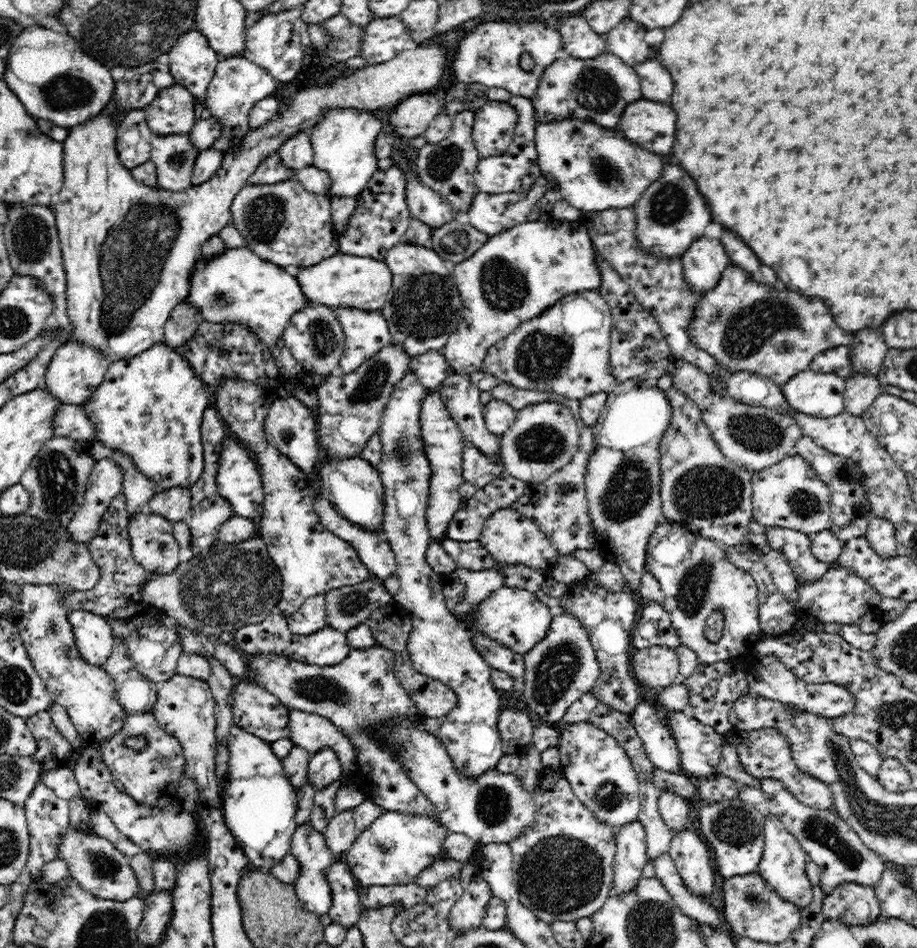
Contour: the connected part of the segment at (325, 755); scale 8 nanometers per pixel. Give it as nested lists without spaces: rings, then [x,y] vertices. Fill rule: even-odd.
[[[329,748],[312,754],[307,770],[308,783],[313,785],[316,792],[332,786],[342,775],[340,759]]]

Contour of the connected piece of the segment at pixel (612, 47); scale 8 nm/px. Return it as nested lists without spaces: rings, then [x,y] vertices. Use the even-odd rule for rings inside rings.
[[[625,17],[610,32],[604,34],[608,53],[619,56],[632,67],[650,58],[650,45],[644,40],[647,27],[642,21]]]

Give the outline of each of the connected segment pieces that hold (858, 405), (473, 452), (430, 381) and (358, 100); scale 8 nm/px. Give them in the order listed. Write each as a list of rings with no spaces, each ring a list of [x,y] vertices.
[[[853,376],[846,379],[844,391],[844,411],[860,417],[870,410],[875,398],[883,392],[883,386],[877,378]]]
[[[469,444],[462,452],[462,478],[477,488],[483,488],[488,483],[501,477],[505,470],[499,451],[494,456],[486,456]]]
[[[426,351],[420,355],[418,368],[413,374],[430,391],[435,391],[448,378],[452,368],[439,351]]]
[[[436,44],[426,46],[426,48],[420,48],[419,45],[416,45],[416,50],[404,49],[402,52],[397,53],[392,60],[375,65],[370,63],[362,67],[362,70],[358,70],[356,74],[352,74],[352,76],[348,76],[348,78],[342,78],[342,80],[338,80],[338,82],[334,82],[334,84],[330,84],[330,86],[314,86],[314,88],[310,88],[310,90],[302,90],[302,92],[298,92],[298,94],[294,96],[292,106],[290,106],[278,120],[274,120],[274,122],[268,120],[268,124],[264,124],[260,128],[249,129],[248,132],[244,134],[244,137],[241,138],[240,148],[234,147],[234,150],[232,150],[230,154],[226,154],[226,156],[222,158],[220,168],[217,169],[217,172],[214,173],[212,177],[204,181],[204,184],[193,185],[190,188],[182,189],[180,192],[172,192],[160,189],[159,187],[152,188],[143,185],[132,176],[131,169],[127,169],[120,162],[116,150],[116,134],[120,118],[114,111],[108,113],[108,111],[104,110],[100,116],[88,120],[88,122],[82,124],[82,126],[68,129],[66,139],[61,142],[63,144],[64,153],[63,187],[60,189],[52,206],[55,211],[55,221],[58,228],[61,253],[67,276],[67,314],[69,316],[69,323],[72,325],[72,330],[70,330],[69,333],[70,341],[79,344],[79,346],[92,347],[93,350],[97,350],[100,355],[104,355],[106,360],[109,360],[109,364],[114,364],[118,362],[118,360],[135,359],[136,356],[142,355],[144,351],[147,351],[148,348],[154,346],[154,344],[164,343],[165,325],[172,310],[184,300],[184,297],[190,294],[192,276],[194,276],[194,270],[196,270],[195,266],[198,264],[199,258],[202,257],[201,248],[203,244],[206,243],[208,239],[214,238],[214,236],[224,230],[228,224],[232,223],[232,201],[242,188],[247,186],[246,180],[254,174],[259,164],[262,163],[268,155],[276,154],[279,148],[286,144],[286,140],[294,138],[298,132],[310,132],[312,128],[316,128],[316,126],[324,120],[324,116],[326,116],[330,110],[366,110],[366,112],[372,112],[372,110],[382,110],[382,108],[390,109],[390,106],[394,106],[394,104],[398,105],[398,102],[406,100],[410,94],[414,95],[428,92],[430,88],[434,88],[434,86],[440,82],[440,78],[442,78],[442,74],[444,74],[442,68],[448,66],[448,58],[450,58],[450,56],[448,56],[448,50],[446,50],[446,48],[440,48],[440,46],[436,46]]]

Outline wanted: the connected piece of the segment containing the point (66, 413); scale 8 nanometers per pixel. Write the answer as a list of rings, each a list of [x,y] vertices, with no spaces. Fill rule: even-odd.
[[[61,403],[52,420],[54,435],[78,442],[94,441],[96,430],[92,420],[84,414],[79,404]]]

